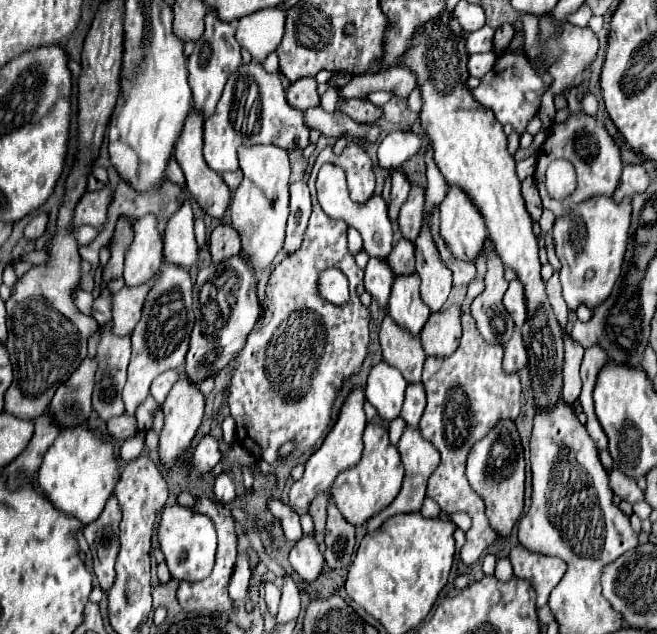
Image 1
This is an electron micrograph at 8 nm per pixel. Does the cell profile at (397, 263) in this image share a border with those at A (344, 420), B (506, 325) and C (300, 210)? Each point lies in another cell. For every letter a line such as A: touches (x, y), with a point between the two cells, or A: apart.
A: apart
B: apart
C: apart

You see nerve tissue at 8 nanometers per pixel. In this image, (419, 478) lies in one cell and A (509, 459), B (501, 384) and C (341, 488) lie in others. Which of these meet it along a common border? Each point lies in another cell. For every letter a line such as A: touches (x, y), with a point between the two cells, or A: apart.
A: apart
B: touches (439, 457)
C: touches (400, 487)

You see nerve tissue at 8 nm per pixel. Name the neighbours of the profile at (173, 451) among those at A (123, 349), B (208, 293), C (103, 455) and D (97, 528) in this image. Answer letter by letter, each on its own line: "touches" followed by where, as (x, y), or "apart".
A: apart
B: touches (190, 378)
C: apart
D: apart

